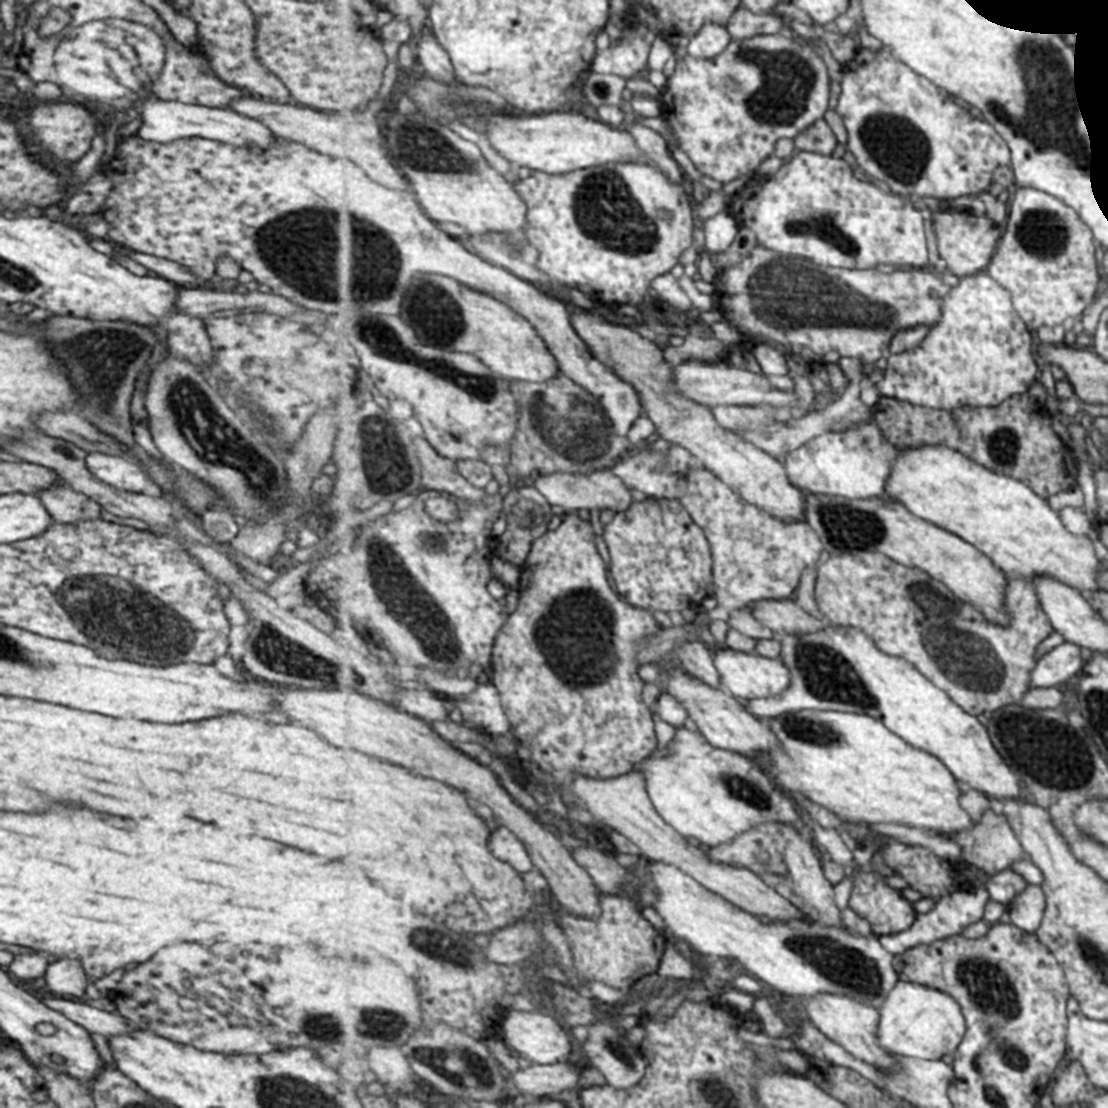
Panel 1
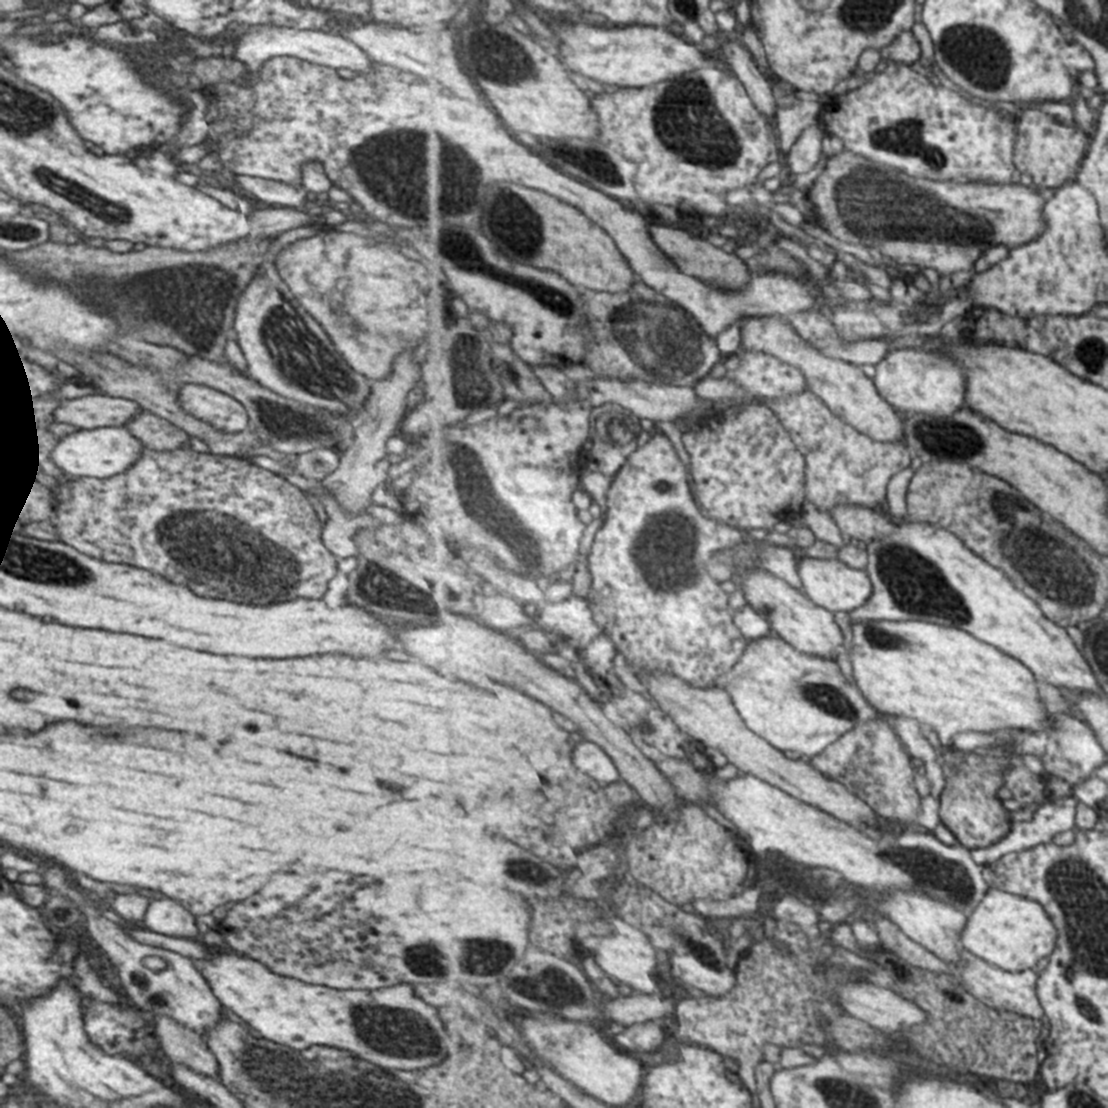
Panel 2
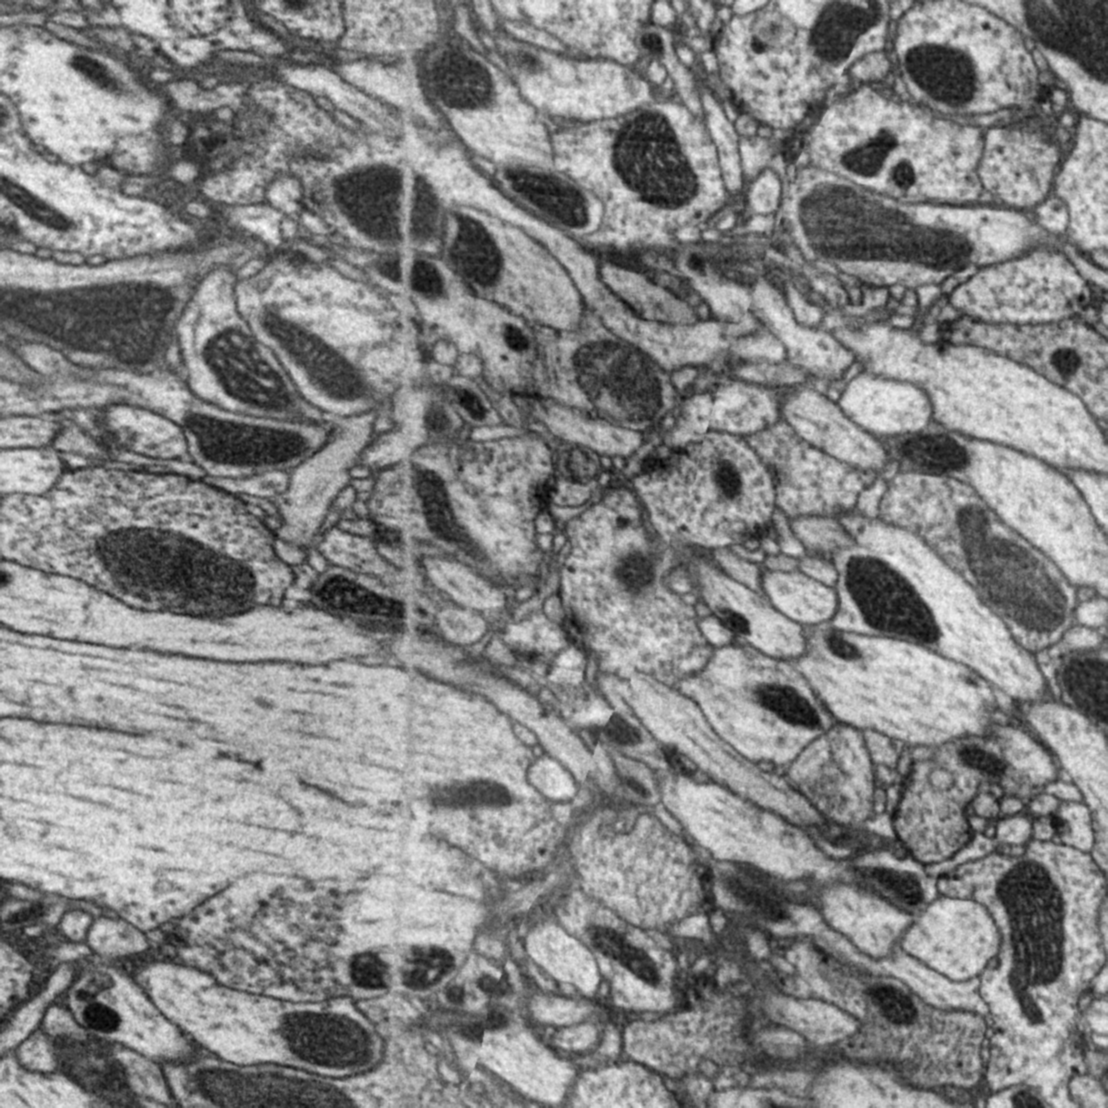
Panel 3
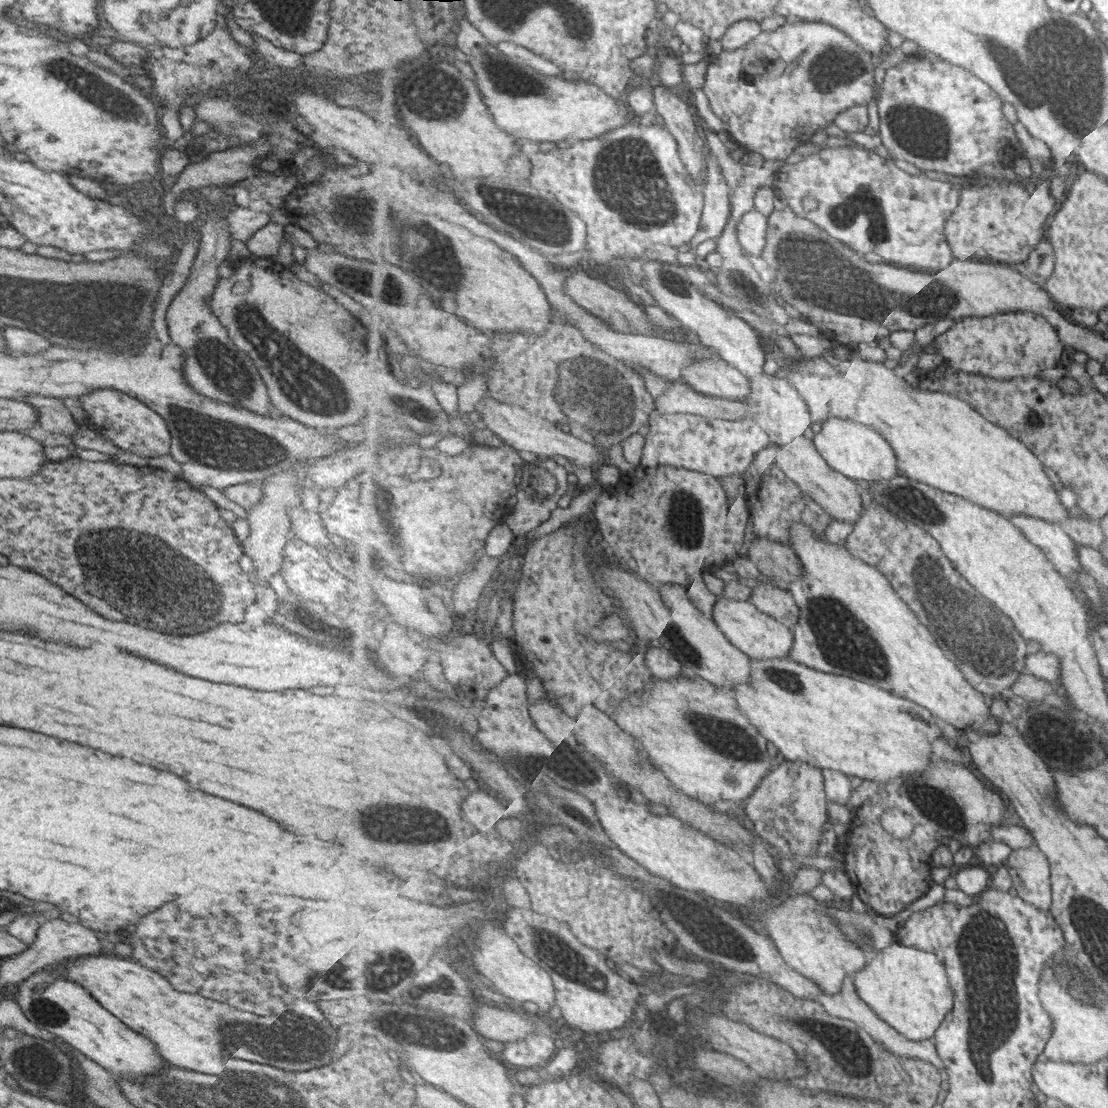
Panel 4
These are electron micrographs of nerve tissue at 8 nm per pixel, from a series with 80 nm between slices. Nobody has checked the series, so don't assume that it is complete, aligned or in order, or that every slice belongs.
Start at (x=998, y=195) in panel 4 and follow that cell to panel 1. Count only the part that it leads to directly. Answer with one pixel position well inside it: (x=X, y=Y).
(x=966, y=243)

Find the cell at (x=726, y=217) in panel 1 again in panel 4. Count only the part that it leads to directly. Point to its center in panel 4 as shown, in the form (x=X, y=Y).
(x=753, y=226)

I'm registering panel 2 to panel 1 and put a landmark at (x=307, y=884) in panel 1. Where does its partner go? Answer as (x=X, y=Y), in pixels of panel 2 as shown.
(x=411, y=816)

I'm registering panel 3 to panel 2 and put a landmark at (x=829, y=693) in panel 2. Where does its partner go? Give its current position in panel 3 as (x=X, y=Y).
(x=803, y=705)

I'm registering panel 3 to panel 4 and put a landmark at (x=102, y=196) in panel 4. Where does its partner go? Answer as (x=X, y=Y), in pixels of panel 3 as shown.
(x=118, y=193)

